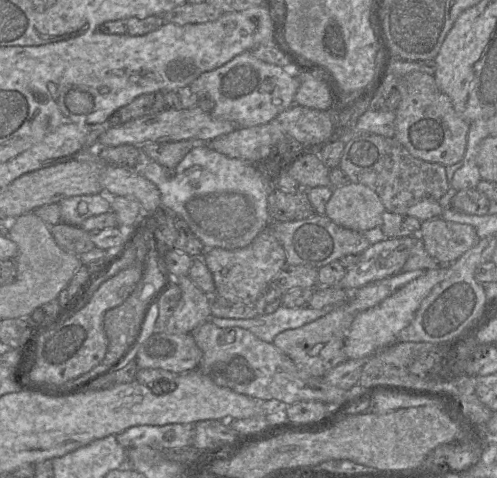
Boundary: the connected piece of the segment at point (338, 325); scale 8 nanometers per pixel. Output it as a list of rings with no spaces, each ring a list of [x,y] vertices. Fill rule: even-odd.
[[[345,303],[325,316],[300,328],[285,330],[275,336],[272,344],[287,355],[297,367],[312,377],[324,377],[330,370],[346,361],[345,338],[356,315]]]

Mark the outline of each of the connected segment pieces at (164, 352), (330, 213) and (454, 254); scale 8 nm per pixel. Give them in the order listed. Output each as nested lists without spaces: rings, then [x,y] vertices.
[[[153,333],[139,348],[135,361],[139,369],[164,369],[175,374],[196,370],[202,358],[192,334]]]
[[[348,182],[333,188],[325,215],[341,227],[363,233],[381,227],[385,210],[372,189],[363,184]]]
[[[442,217],[421,221],[418,236],[440,265],[451,265],[481,239],[473,226]]]

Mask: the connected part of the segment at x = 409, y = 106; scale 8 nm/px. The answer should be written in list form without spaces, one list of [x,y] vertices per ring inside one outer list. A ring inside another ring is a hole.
[[[414,71],[399,77],[401,96],[395,110],[394,138],[415,158],[450,166],[461,162],[467,144],[469,122],[455,111],[450,98],[436,84],[434,75]]]

